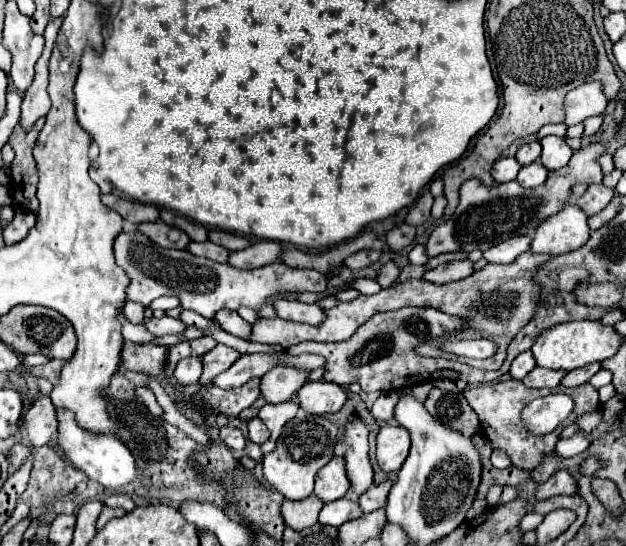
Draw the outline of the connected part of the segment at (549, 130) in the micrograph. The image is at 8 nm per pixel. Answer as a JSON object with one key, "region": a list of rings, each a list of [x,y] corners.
{"region":[[[546,124],[540,132],[538,132],[538,140],[542,140],[544,136],[554,134],[554,136],[564,136],[566,134],[566,124]]]}

